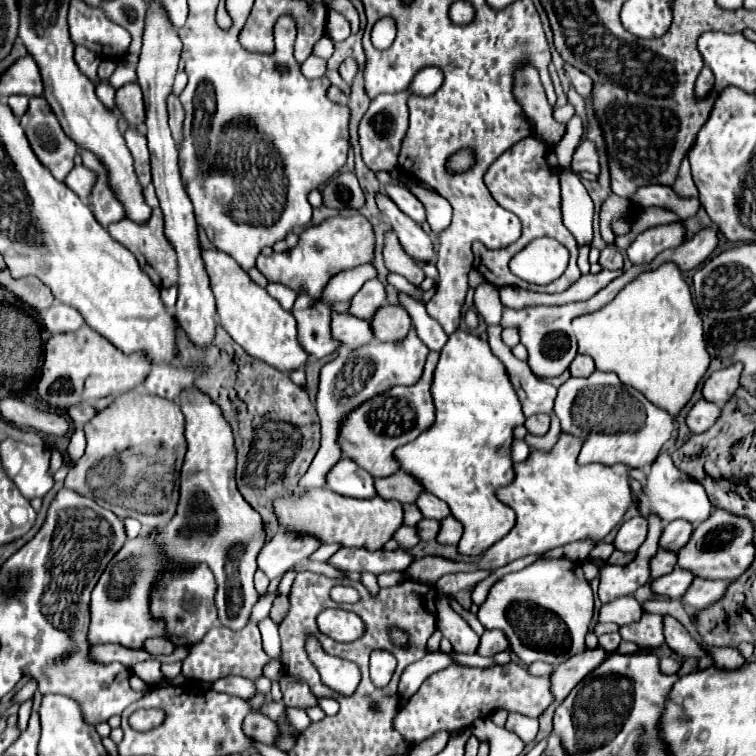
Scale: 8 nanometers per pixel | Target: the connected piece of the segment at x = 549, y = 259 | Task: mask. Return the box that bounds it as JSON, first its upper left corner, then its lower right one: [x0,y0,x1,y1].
[509,237,569,285]

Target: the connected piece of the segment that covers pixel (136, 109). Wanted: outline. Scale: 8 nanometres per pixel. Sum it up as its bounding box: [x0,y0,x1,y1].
[116,83,146,131]

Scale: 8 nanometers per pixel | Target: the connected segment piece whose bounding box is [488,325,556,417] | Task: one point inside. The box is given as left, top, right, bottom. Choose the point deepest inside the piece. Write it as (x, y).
(536, 395)

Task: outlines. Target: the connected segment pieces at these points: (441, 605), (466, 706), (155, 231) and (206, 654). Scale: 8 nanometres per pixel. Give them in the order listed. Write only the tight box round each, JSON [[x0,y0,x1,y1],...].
[[436,595,480,653],[394,663,554,747],[108,209,178,289],[182,622,273,683]]

